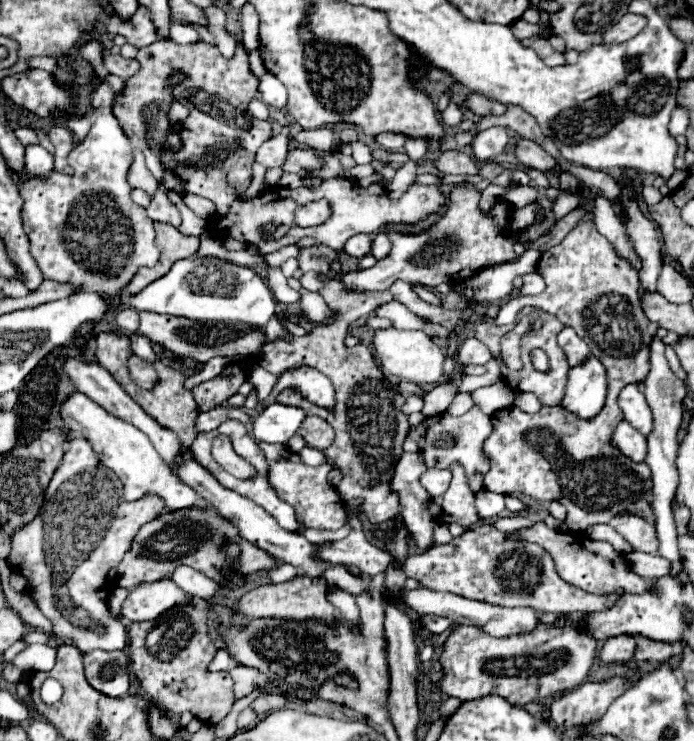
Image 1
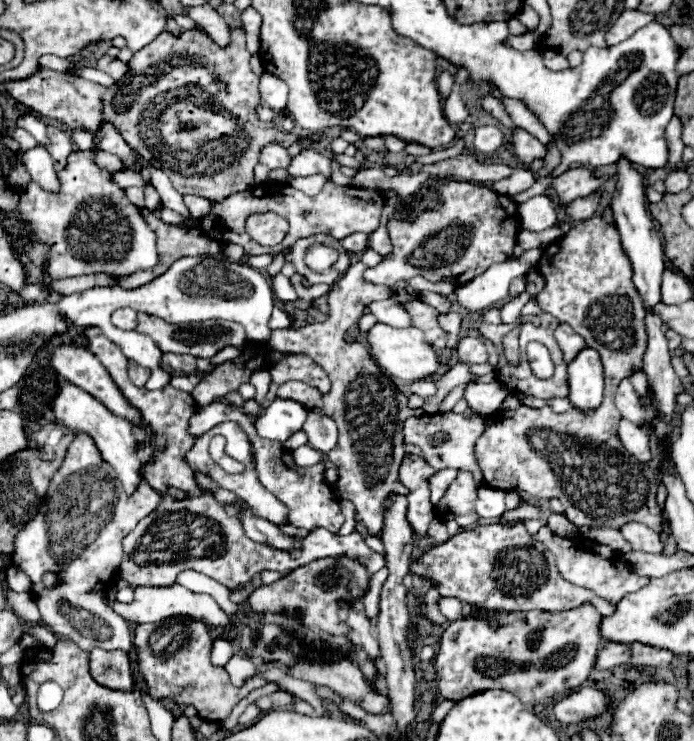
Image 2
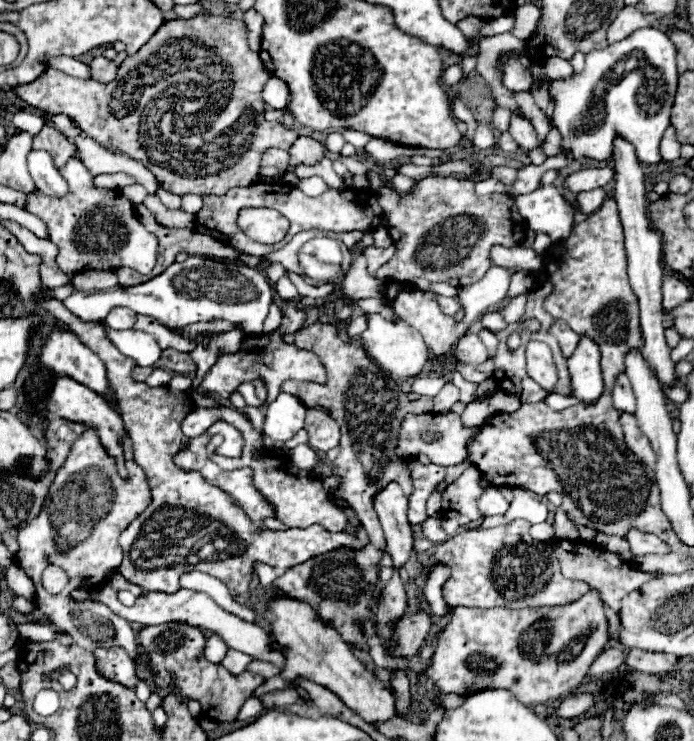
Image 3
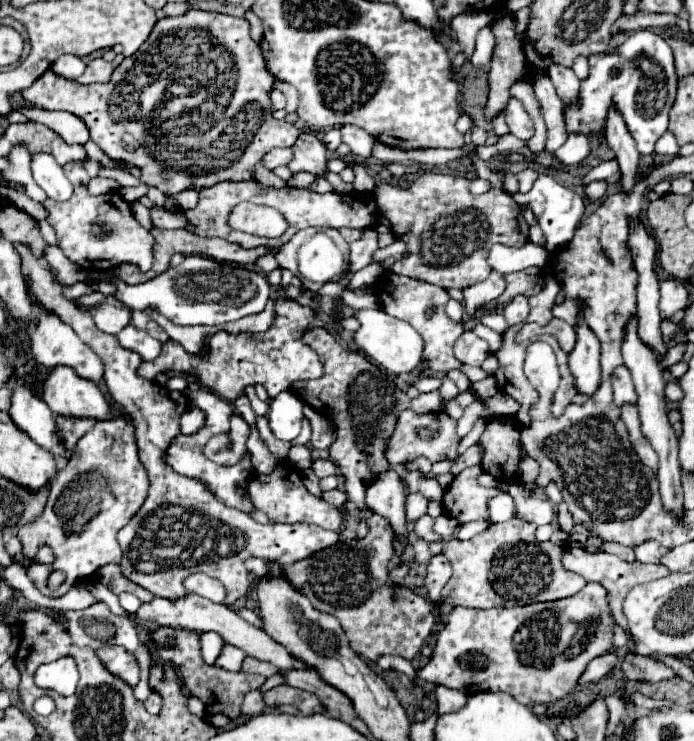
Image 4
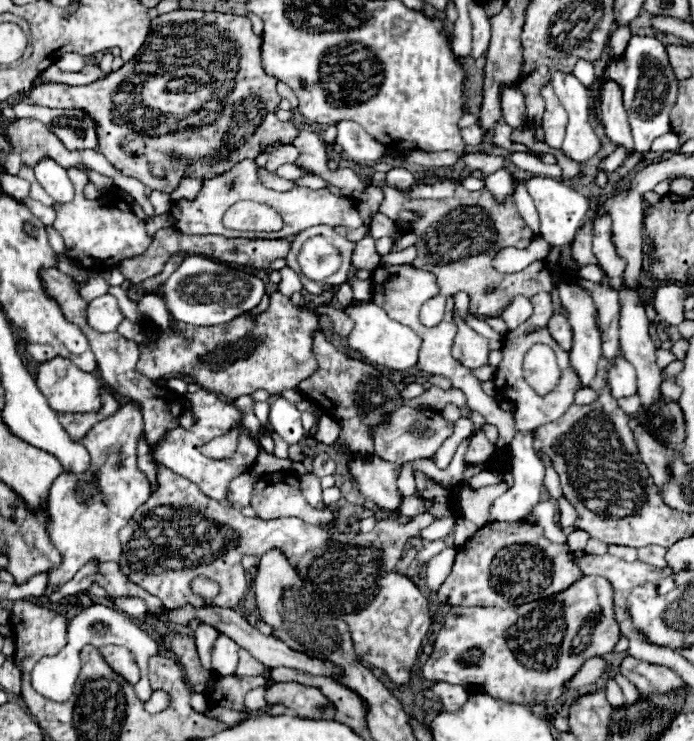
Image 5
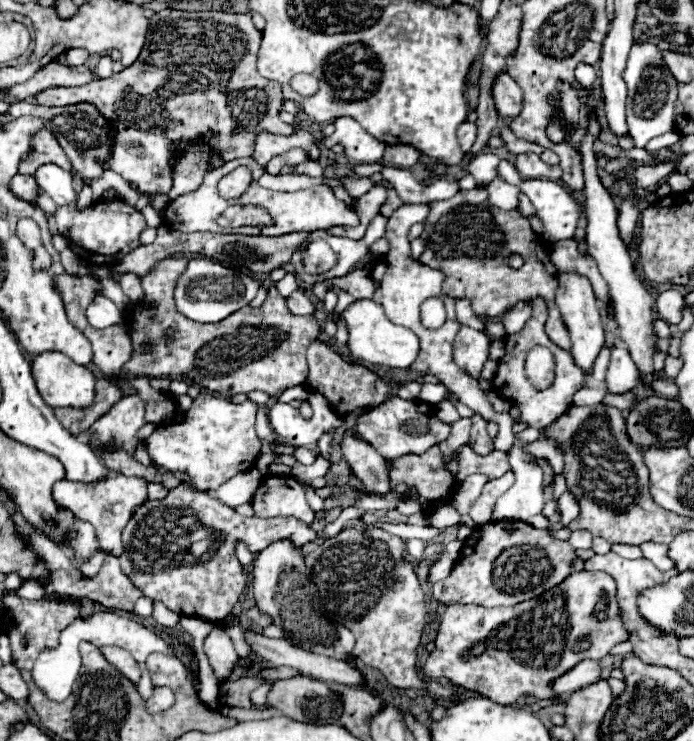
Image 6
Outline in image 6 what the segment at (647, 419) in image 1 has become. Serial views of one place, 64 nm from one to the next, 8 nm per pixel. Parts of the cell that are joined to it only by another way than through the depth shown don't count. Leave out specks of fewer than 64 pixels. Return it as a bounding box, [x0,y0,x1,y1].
[606,346,638,394]

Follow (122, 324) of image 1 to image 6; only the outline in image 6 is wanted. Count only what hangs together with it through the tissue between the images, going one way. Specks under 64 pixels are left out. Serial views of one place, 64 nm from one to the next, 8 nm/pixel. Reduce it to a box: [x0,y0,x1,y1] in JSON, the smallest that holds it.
[86,296,120,328]

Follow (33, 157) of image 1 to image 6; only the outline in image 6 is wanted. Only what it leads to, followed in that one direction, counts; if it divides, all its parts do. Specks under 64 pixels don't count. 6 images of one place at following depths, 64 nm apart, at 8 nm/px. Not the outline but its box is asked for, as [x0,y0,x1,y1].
[34,164,76,206]

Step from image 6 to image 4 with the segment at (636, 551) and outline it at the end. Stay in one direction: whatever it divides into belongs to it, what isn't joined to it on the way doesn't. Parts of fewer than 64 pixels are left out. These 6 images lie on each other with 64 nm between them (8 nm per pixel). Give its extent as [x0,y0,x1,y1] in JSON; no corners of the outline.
[604,542,636,562]

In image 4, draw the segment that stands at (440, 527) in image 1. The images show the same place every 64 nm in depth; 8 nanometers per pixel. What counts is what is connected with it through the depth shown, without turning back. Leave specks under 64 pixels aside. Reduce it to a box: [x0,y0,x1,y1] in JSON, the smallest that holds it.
[412,514,440,542]

